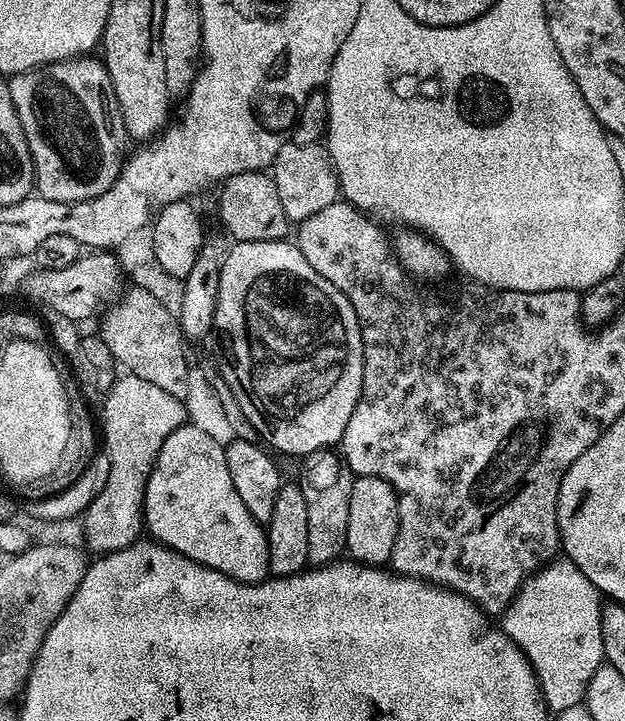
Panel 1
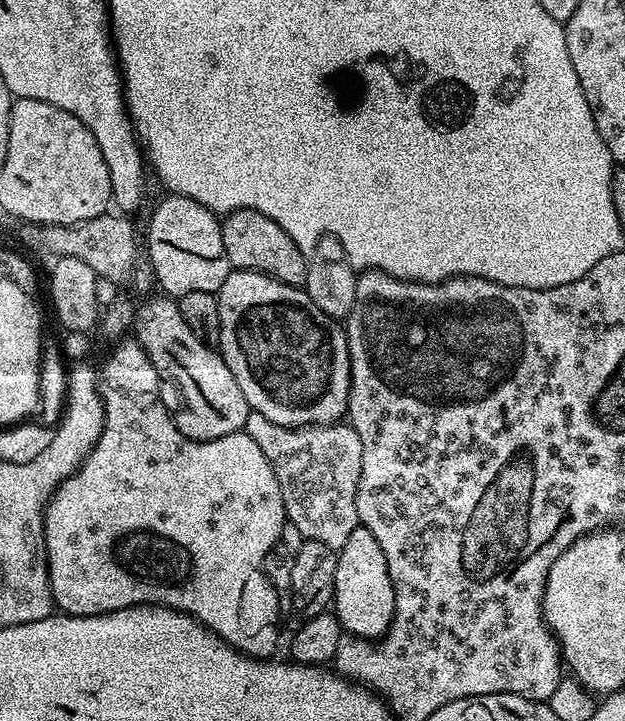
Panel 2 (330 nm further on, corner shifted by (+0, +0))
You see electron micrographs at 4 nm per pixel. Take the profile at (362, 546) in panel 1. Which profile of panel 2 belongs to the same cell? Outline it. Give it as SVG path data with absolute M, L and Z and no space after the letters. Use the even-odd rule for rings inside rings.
M358 527L346 538L346 546L338 549L334 570L334 614L341 629L347 635L361 636L375 641L388 631L394 618L394 586L390 582L390 570L386 566L386 554L378 546L378 538L370 530Z

